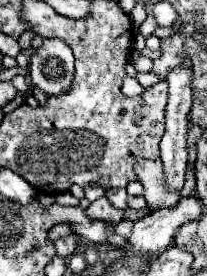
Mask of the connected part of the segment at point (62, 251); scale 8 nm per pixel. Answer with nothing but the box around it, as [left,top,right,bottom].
[55,235,79,259]

